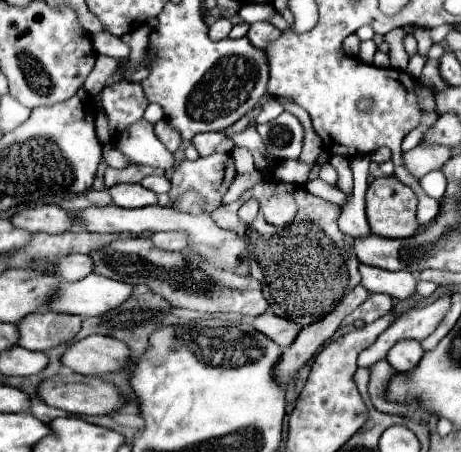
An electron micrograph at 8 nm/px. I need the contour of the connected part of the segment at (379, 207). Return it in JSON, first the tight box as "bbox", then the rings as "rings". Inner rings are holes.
{"bbox":[367,177,417,239],"rings":[[[385,177],[385,179],[375,179],[369,189],[367,189],[367,219],[371,225],[373,235],[379,237],[389,237],[389,239],[401,239],[401,237],[411,237],[417,229],[417,195],[413,193],[411,187],[403,185],[399,179]]]}

